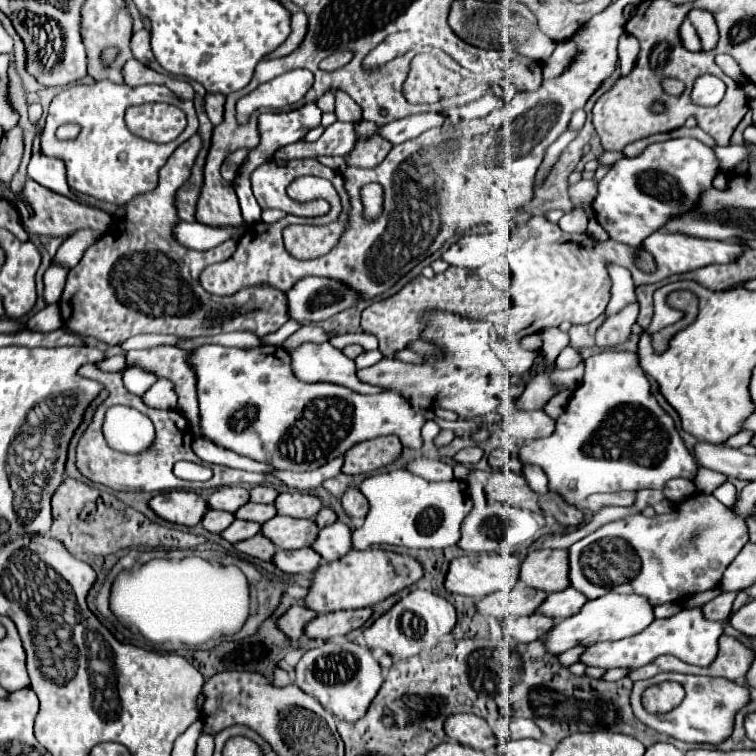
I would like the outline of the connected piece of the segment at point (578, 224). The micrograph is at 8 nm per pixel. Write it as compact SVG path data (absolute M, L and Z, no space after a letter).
M574 208L574 210L570 210L568 214L564 214L558 224L560 224L560 228L562 228L564 232L586 232L588 216L584 214L584 210Z

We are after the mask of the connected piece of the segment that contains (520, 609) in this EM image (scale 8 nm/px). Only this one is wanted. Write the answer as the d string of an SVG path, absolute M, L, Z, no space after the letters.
M522 584L522 588L518 586L510 592L494 592L486 598L480 598L478 610L486 616L498 616L498 618L528 616L538 610L538 606L546 600L546 596L548 596L546 592Z

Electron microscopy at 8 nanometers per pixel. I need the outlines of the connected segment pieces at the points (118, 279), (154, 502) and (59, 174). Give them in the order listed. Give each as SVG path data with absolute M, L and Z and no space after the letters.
M198 132L190 136L186 142L182 142L172 152L166 166L160 170L158 186L152 192L130 200L126 216L116 220L98 238L98 242L94 242L86 250L82 260L70 270L62 294L62 318L72 332L80 336L92 336L108 344L122 344L124 340L136 334L176 334L178 338L196 338L196 336L214 336L220 332L236 332L248 328L256 336L266 336L276 332L284 322L290 320L286 292L270 284L242 288L232 296L214 296L200 286L198 280L200 272L210 264L224 262L226 258L230 258L238 246L236 242L224 242L214 250L198 252L182 246L174 238L174 226L180 222L176 214L176 192L190 178L200 148L202 148L202 138Z
M172 490L154 496L150 500L150 508L168 522L196 526L204 518L208 510L208 502L202 500L196 492Z
M42 152L40 154L32 154L32 160L28 164L28 176L32 180L36 180L38 184L46 186L46 188L50 188L54 192L60 192L64 196L72 196L72 200L76 200L72 190L66 184L64 164L60 160L48 158Z

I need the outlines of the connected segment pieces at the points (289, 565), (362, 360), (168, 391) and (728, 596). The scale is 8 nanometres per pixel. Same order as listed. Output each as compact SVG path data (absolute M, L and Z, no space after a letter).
M304 548L304 550L278 550L276 558L272 558L274 564L288 574L314 574L314 570L320 566L322 556L316 550Z
M370 350L370 352L362 352L354 362L356 362L356 368L366 368L380 362L380 358L382 358L380 350Z
M166 378L158 380L144 396L144 402L148 402L148 406L152 408L162 408L162 410L170 410L176 408L176 392L174 392L174 384L168 382Z
M722 592L720 596L716 596L714 600L710 600L708 604L702 606L702 614L706 620L714 620L714 622L720 622L720 620L726 620L728 614L730 614L730 608L732 608L732 602L736 598L736 592Z

